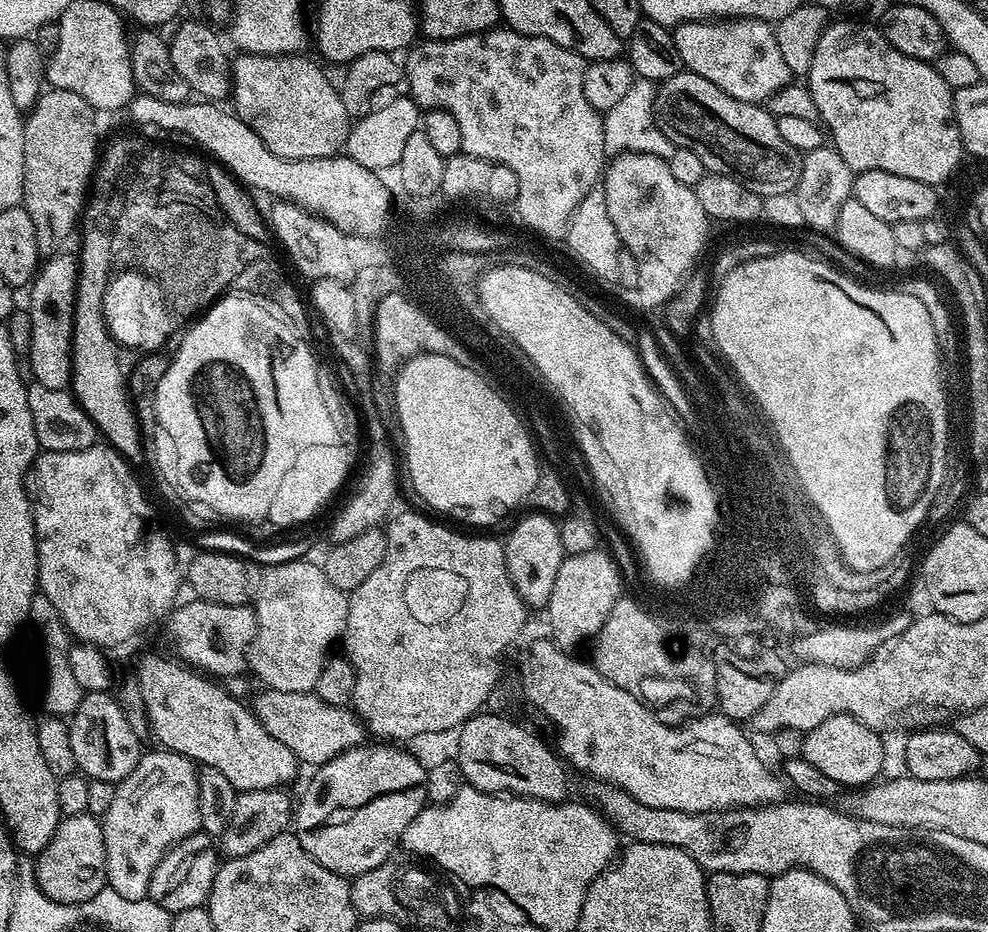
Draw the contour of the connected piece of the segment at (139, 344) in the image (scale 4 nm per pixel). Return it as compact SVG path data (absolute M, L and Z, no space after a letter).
M124 270L113 275L106 286L104 295L104 316L108 333L117 345L140 350L156 350L168 340L172 332L170 304L164 301L165 289L151 276Z

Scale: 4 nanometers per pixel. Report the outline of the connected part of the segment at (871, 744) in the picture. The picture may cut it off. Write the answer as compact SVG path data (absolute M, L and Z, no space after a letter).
M831 716L826 722L818 722L804 737L803 758L822 770L841 786L856 790L867 786L881 775L884 768L884 744L877 729L858 722L853 716Z

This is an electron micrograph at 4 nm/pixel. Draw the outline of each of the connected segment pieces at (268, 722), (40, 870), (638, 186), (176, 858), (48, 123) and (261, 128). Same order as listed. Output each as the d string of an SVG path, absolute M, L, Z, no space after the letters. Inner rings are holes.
M264 688L250 700L250 707L256 721L264 727L270 738L278 738L287 746L301 765L319 766L330 762L338 754L365 743L366 729L351 707L330 706L318 698L315 691L287 692Z
M83 812L77 816L64 816L54 830L54 838L35 857L36 885L54 902L85 904L94 894L106 887L106 842L102 838L102 823L92 814Z
M625 152L613 155L602 176L602 191L606 214L618 232L622 248L634 256L638 266L638 284L634 289L636 300L644 308L659 309L689 279L692 267L708 240L710 221L698 203L695 188L682 186L670 174L667 159L649 152Z
M201 830L182 838L154 866L154 874L150 878L147 899L158 902L162 910L173 914L182 910L194 910L205 907L208 895L214 886L214 878L218 867L218 848L213 837Z
M49 87L47 90L41 91L36 97L35 104L27 109L24 116L24 198L22 207L26 210L26 214L30 214L30 222L34 222L34 238L38 238L38 250L41 257L47 258L63 249L64 244L73 236L78 228L78 221L81 219L86 203L86 197L90 192L90 185L96 170L96 161L98 159L98 144L96 148L96 124L92 121L94 109L86 102L86 98L82 98L78 94L74 94L65 88Z
M245 52L237 57L231 61L231 107L278 158L317 160L337 155L347 145L350 117L342 106L340 89L328 81L308 54L263 56Z

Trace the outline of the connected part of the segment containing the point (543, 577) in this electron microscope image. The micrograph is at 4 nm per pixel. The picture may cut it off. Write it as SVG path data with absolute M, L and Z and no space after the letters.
M531 514L512 528L508 540L503 541L504 557L514 590L524 599L529 609L547 609L550 594L554 590L554 578L558 578L558 566L562 566L565 554L560 541L560 525L551 515Z

